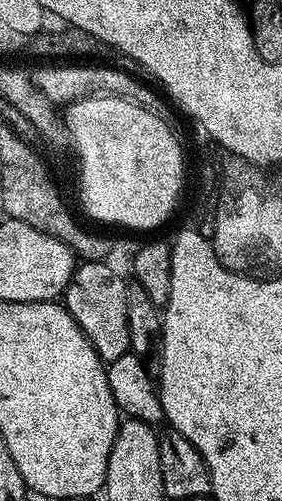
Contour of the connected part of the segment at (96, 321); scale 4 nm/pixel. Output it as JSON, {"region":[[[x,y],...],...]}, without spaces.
{"region":[[[83,261],[66,285],[64,305],[76,324],[86,334],[94,351],[109,364],[130,350],[128,334],[128,282],[125,282],[105,261]]]}

